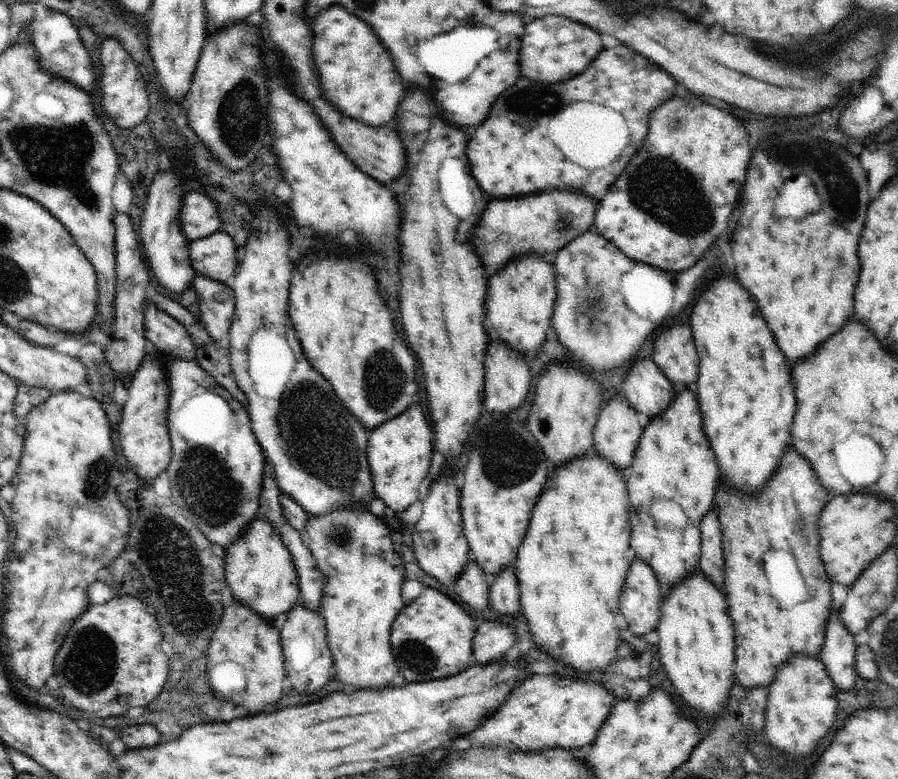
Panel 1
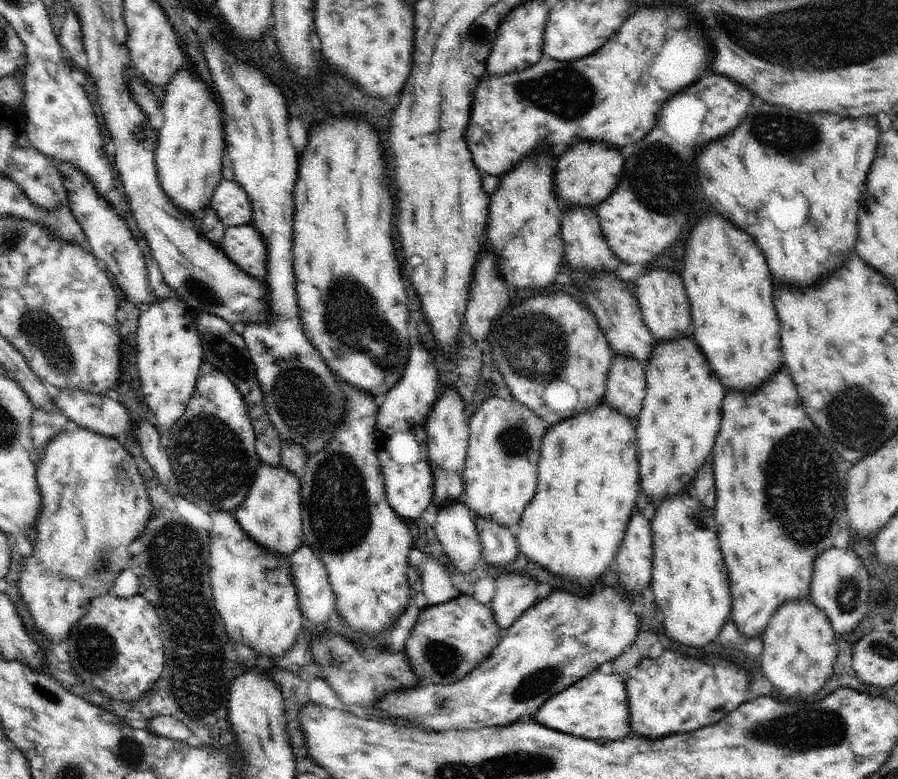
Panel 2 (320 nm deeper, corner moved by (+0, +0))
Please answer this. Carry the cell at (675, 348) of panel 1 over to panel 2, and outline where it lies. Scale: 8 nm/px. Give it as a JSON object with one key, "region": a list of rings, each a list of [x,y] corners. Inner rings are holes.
{"region":[[[650,264],[646,267],[646,272],[639,275],[633,284],[646,326],[652,331],[657,342],[688,336],[694,332],[686,287],[682,284],[682,277],[678,276],[678,272],[670,268],[654,268],[654,264]]]}

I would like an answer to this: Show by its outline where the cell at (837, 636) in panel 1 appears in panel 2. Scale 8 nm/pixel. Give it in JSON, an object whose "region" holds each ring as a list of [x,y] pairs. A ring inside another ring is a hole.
{"region":[[[830,547],[822,556],[814,558],[813,573],[810,583],[810,598],[830,617],[830,622],[838,636],[848,634],[859,625],[860,620],[866,616],[868,608],[868,572],[850,547]]]}

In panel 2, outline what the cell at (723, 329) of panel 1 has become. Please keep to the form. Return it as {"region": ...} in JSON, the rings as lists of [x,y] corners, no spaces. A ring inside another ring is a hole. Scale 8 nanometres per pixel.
{"region":[[[706,212],[686,242],[686,260],[684,260],[684,286],[688,292],[688,300],[692,306],[692,326],[694,338],[708,358],[712,370],[722,380],[726,388],[750,390],[758,388],[758,384],[766,382],[780,368],[780,322],[776,316],[776,308],[772,302],[772,274],[768,270],[768,262],[756,244],[756,240],[740,230],[738,226],[724,220],[720,214]]]}

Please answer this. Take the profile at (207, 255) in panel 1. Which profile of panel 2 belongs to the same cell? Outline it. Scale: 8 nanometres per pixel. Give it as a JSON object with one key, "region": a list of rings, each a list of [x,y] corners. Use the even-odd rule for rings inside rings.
{"region":[[[252,224],[226,227],[221,248],[246,274],[266,278],[266,244]]]}

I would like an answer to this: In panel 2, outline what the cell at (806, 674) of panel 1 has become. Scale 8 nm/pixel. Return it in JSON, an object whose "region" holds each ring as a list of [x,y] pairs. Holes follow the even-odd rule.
{"region":[[[810,598],[787,600],[764,629],[761,666],[766,678],[788,698],[814,698],[832,676],[839,648],[830,617]]]}

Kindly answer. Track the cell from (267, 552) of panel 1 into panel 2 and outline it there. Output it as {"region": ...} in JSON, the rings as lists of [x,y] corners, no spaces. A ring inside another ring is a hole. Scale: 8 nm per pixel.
{"region":[[[280,462],[279,465],[261,463],[246,498],[235,510],[239,525],[257,540],[268,554],[280,554],[288,559],[294,549],[304,542],[301,519],[301,479]]]}

